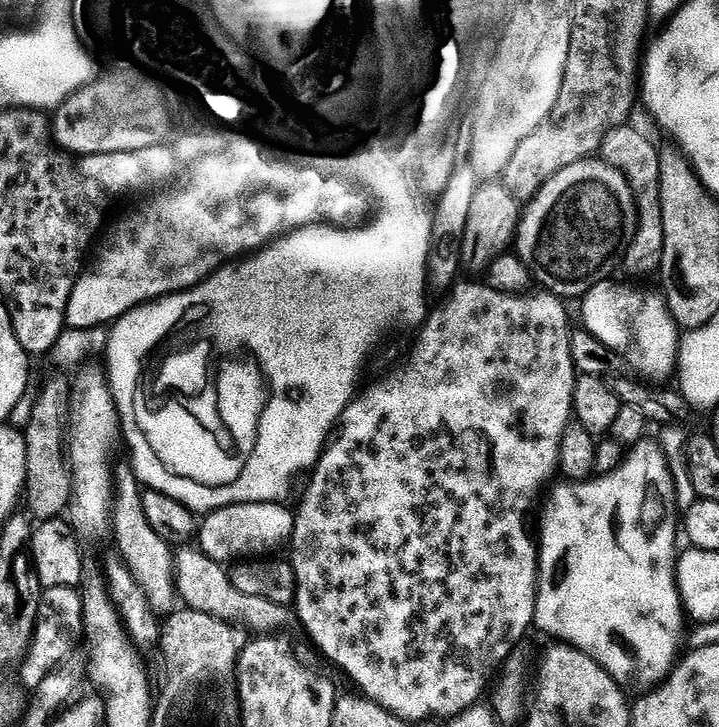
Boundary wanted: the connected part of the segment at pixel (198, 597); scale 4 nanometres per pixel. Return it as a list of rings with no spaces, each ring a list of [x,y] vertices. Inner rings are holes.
[[[177,547],[174,552],[174,571],[176,574],[176,594],[185,609],[220,616],[224,620],[231,620],[247,626],[253,633],[268,634],[273,630],[280,630],[283,624],[293,621],[293,613],[282,605],[264,600],[258,596],[247,596],[236,590],[231,584],[229,569],[223,564],[214,562],[199,547]]]

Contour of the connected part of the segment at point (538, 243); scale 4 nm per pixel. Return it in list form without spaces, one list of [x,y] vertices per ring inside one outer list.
[[[581,162],[570,165],[568,168],[562,169],[556,176],[548,178],[544,183],[544,187],[527,201],[526,207],[523,209],[519,219],[518,244],[520,242],[520,250],[518,250],[518,256],[520,260],[527,262],[528,271],[530,271],[534,277],[535,283],[540,283],[537,285],[539,285],[543,291],[550,292],[553,296],[558,296],[565,302],[571,302],[571,300],[576,299],[576,301],[579,301],[581,298],[587,296],[590,289],[611,281],[613,277],[615,277],[612,275],[615,274],[616,270],[618,272],[618,269],[623,265],[624,256],[627,254],[627,251],[630,250],[630,246],[636,236],[637,202],[632,194],[632,188],[628,184],[628,180],[620,170],[612,168],[608,163],[590,163],[592,162]]]

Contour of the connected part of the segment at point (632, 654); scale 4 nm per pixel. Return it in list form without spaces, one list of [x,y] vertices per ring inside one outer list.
[[[636,446],[631,449],[632,452],[624,460],[624,465],[621,468],[613,470],[609,476],[597,475],[595,478],[589,478],[583,482],[563,482],[552,492],[552,497],[548,500],[548,509],[544,512],[544,521],[540,524],[540,540],[538,536],[538,559],[540,561],[540,580],[536,584],[536,622],[535,627],[541,628],[548,636],[556,636],[557,641],[565,644],[572,645],[573,648],[577,648],[580,652],[586,653],[590,658],[594,658],[594,662],[598,662],[603,668],[611,674],[616,680],[617,684],[621,686],[627,686],[627,684],[637,684],[640,690],[648,690],[653,686],[660,683],[661,680],[667,678],[669,672],[676,667],[678,663],[678,655],[676,651],[680,648],[680,631],[684,628],[684,622],[686,623],[686,613],[683,605],[680,601],[679,590],[676,588],[676,562],[678,557],[678,549],[676,550],[676,516],[672,513],[674,511],[674,487],[672,481],[672,475],[668,468],[667,460],[664,457],[664,451],[660,446],[654,446],[654,448],[644,448],[645,446]]]

